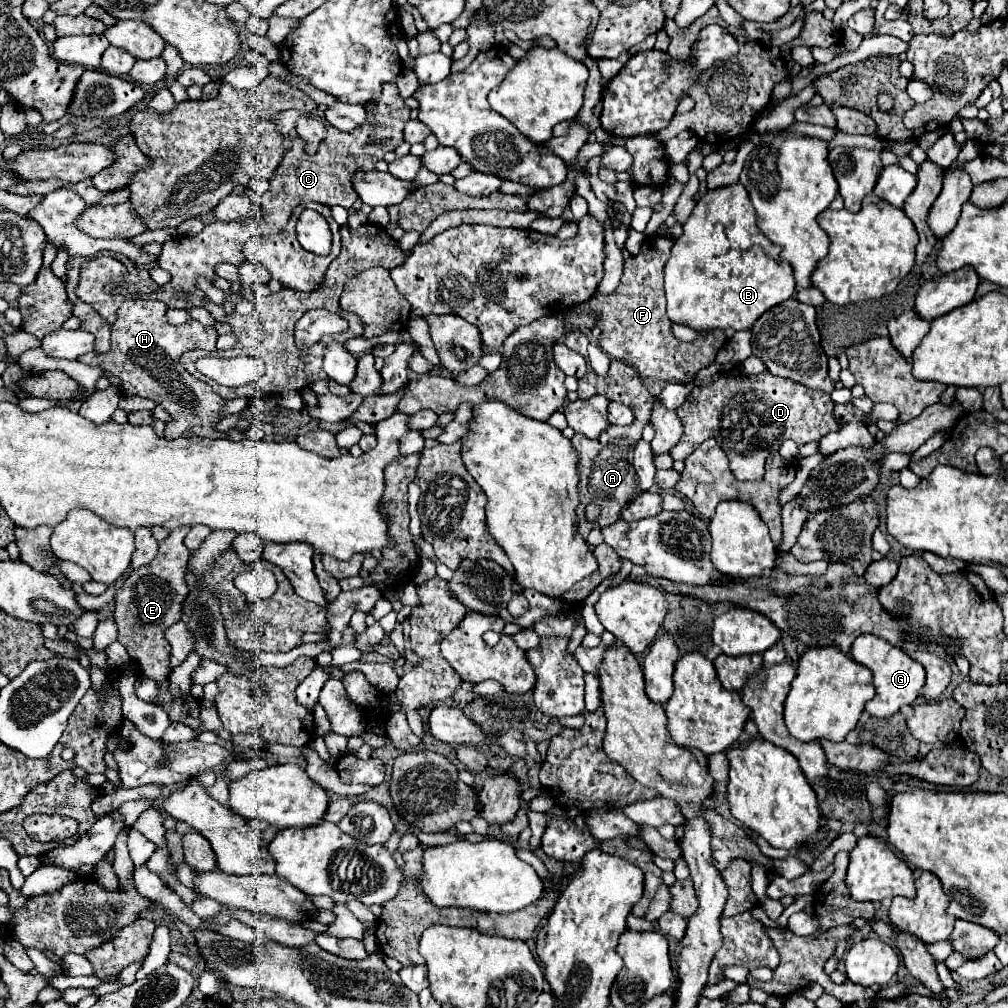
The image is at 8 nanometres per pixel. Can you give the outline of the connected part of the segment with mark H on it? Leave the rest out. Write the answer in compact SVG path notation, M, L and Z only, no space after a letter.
M144 298L124 300L122 306L116 312L116 322L112 324L112 346L110 346L110 350L104 352L104 354L88 352L88 354L84 354L80 358L80 362L88 364L88 366L98 366L106 374L116 376L120 380L122 396L140 396L140 398L148 398L148 400L154 400L156 404L160 404L172 418L172 420L166 422L166 430L164 430L164 436L168 440L188 438L188 436L228 438L230 430L216 430L216 424L224 418L222 408L224 408L226 400L220 394L216 394L206 382L200 382L192 374L188 374L184 370L184 366L180 364L180 356L184 352L188 352L188 350L194 350L194 348L214 350L218 334L216 334L216 330L212 326L204 326L204 324L200 324L196 320L188 320L182 326L172 326L166 320L166 310L168 310L168 306L164 302L160 302L160 300L144 300Z

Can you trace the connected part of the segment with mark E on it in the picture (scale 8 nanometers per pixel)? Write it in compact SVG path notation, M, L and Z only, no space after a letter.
M180 526L174 532L170 532L162 542L156 558L146 564L144 568L132 570L120 594L116 596L116 610L114 620L118 624L118 642L126 646L132 660L136 660L142 666L142 672L150 678L154 678L160 684L160 702L164 710L170 714L170 720L184 722L190 728L198 728L198 712L200 712L200 700L186 696L182 700L172 700L168 694L168 658L170 658L170 644L164 638L166 628L180 622L180 608L184 598L188 596L190 588L186 584L186 564L190 558L190 550L184 544L184 538L188 534L190 526Z

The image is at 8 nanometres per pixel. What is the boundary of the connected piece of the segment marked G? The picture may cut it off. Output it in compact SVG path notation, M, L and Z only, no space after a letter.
M864 634L858 636L854 640L854 660L864 664L866 668L872 670L874 674L874 686L876 686L876 696L866 704L866 710L876 716L876 718L890 718L892 714L896 714L904 704L912 704L922 688L924 688L924 668L912 660L902 648L896 648L892 644L888 644L886 640L872 636L872 634Z

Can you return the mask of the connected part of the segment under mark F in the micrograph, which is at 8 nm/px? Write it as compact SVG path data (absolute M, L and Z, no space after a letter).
M648 236L642 244L640 254L630 256L624 262L620 286L612 294L594 294L588 302L566 308L564 312L556 312L554 316L566 322L568 314L596 314L596 326L602 330L598 340L610 358L628 362L644 378L688 384L700 368L710 366L714 362L716 352L726 344L726 336L722 330L708 330L700 332L698 338L692 342L680 342L672 334L670 320L666 316L662 276L664 266L670 258L672 244L674 242L666 236Z

